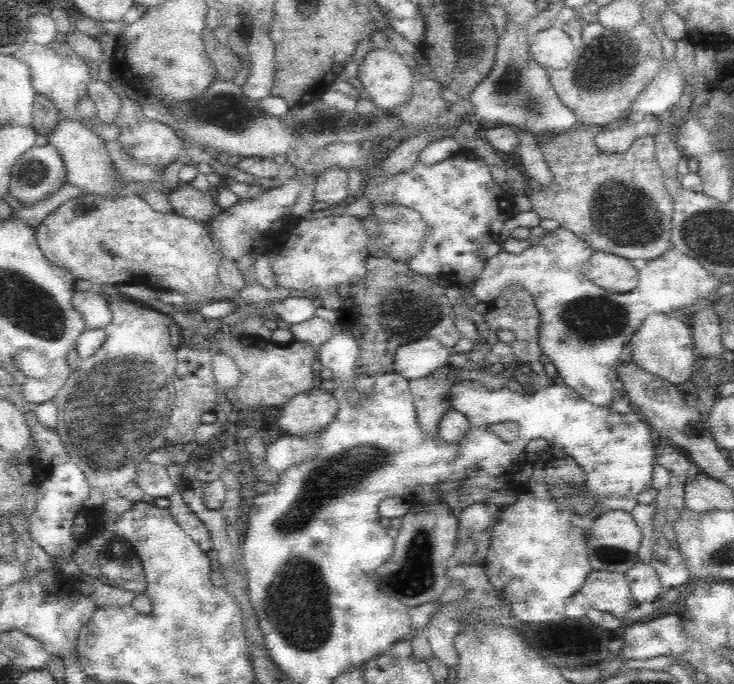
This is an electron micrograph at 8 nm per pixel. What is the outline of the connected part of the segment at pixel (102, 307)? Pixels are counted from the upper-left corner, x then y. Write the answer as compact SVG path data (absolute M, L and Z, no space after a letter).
M76 292L72 298L76 310L82 314L86 328L106 328L112 322L112 310L108 296L100 292Z

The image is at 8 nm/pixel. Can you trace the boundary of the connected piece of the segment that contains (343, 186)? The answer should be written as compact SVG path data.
M330 166L326 168L318 178L316 178L316 188L310 188L314 194L314 202L318 206L338 206L342 204L348 196L356 194L348 186L348 172L340 166Z

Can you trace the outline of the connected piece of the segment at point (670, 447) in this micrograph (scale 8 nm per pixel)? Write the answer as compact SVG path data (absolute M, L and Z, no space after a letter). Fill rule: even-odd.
M664 440L656 448L656 466L662 466L670 472L670 484L666 488L658 490L654 504L658 506L658 510L664 510L664 512L666 512L666 508L676 508L678 512L682 512L686 508L684 484L686 484L686 480L696 478L700 474L700 470L696 468L696 464L690 460L690 456L686 452L682 452L680 448L676 448L674 444L668 444Z

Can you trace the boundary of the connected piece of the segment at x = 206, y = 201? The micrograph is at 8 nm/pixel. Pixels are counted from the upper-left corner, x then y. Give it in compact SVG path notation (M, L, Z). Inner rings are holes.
M182 184L176 190L168 192L170 206L178 216L186 216L206 224L210 218L218 214L218 204L214 202L210 192L202 192L192 184Z

